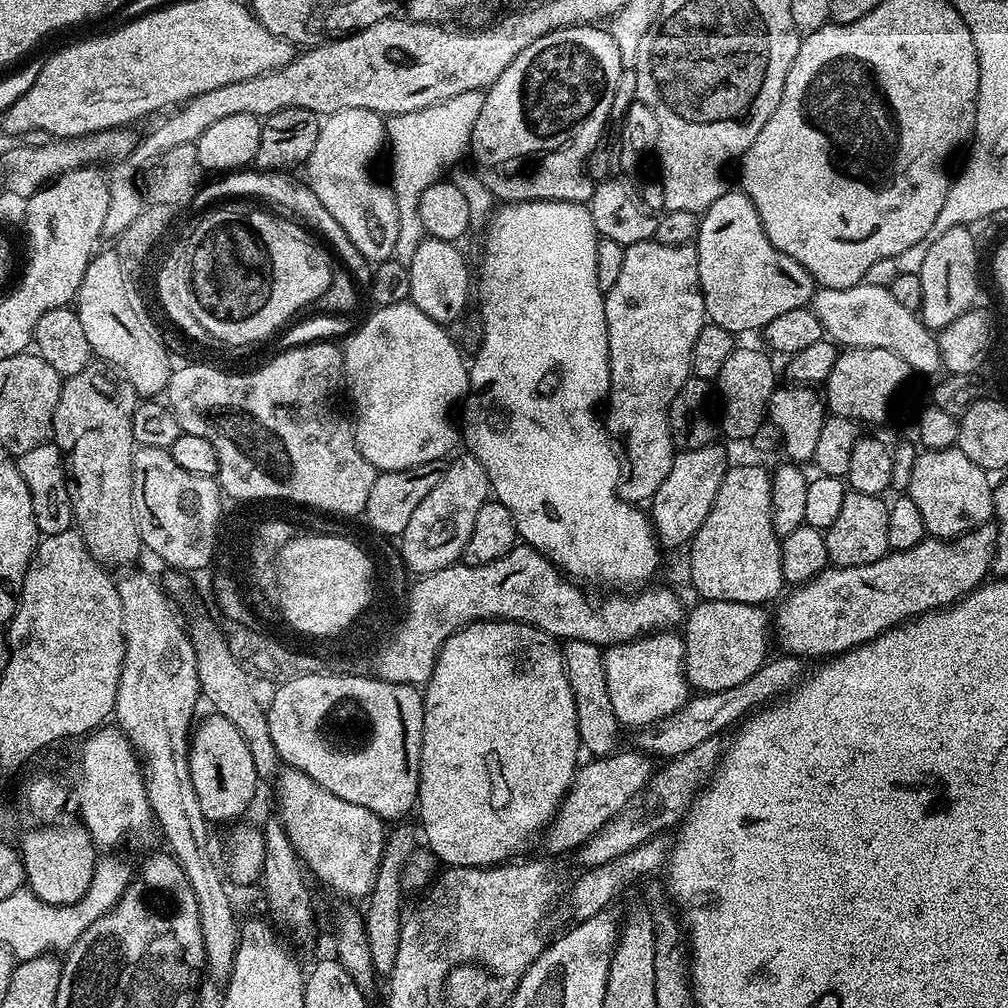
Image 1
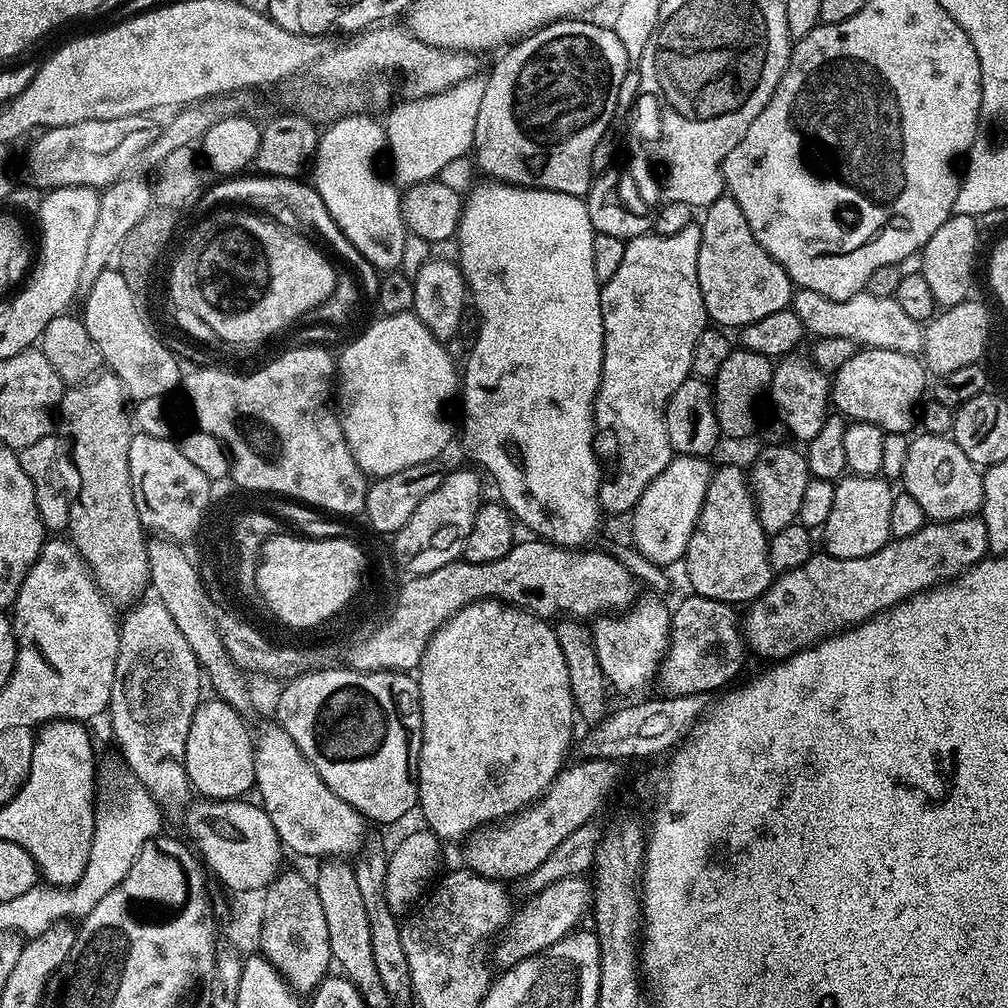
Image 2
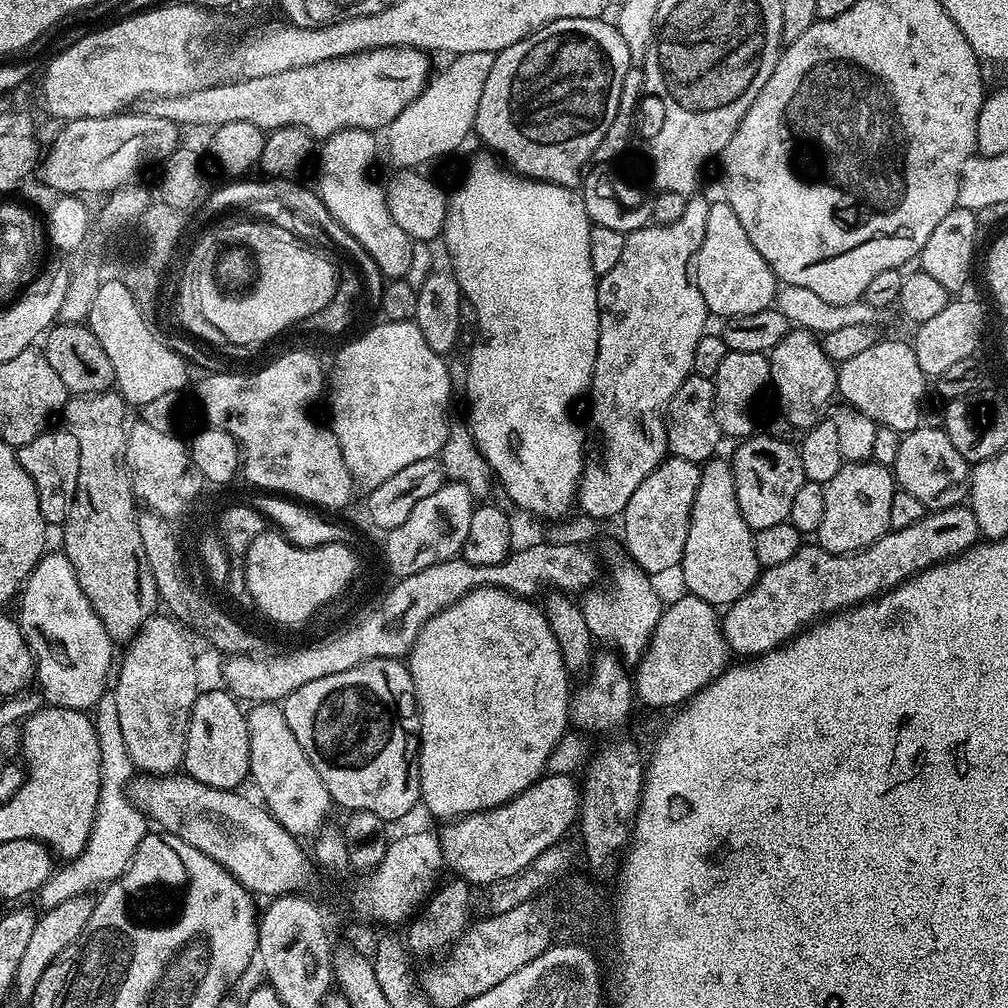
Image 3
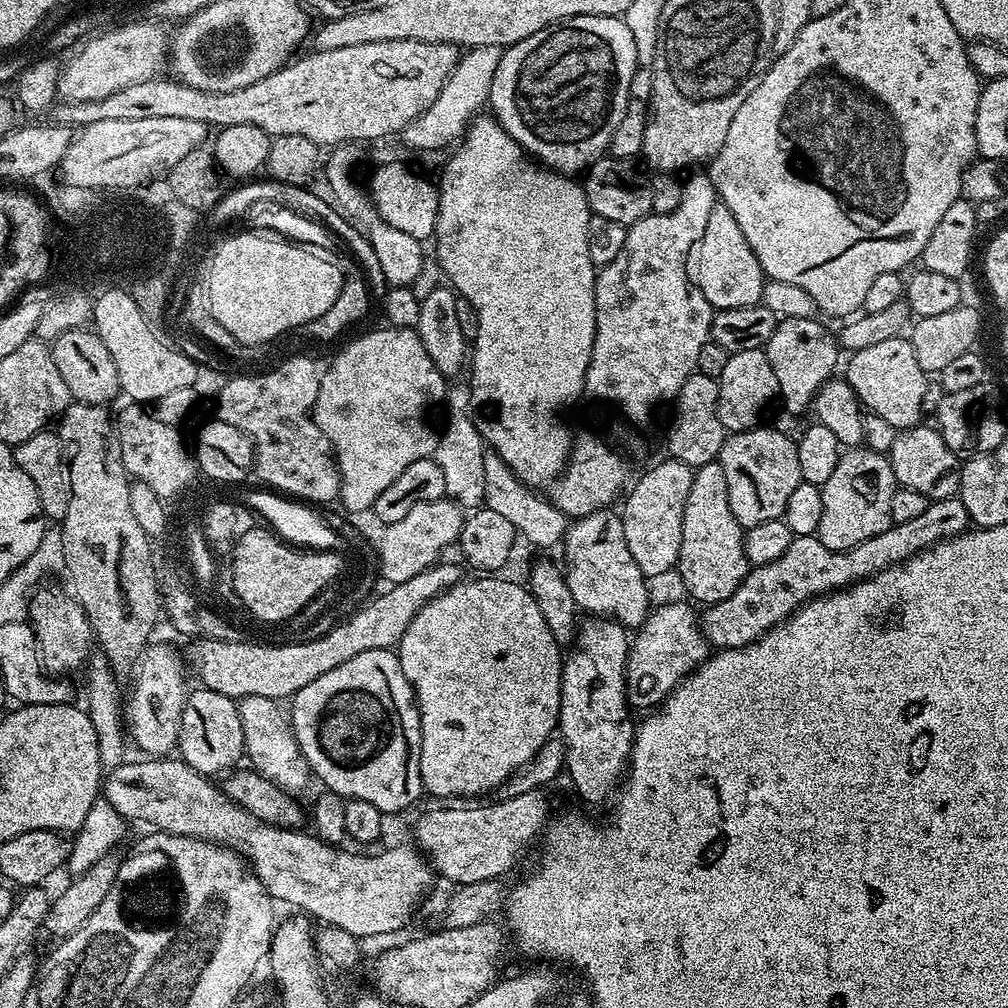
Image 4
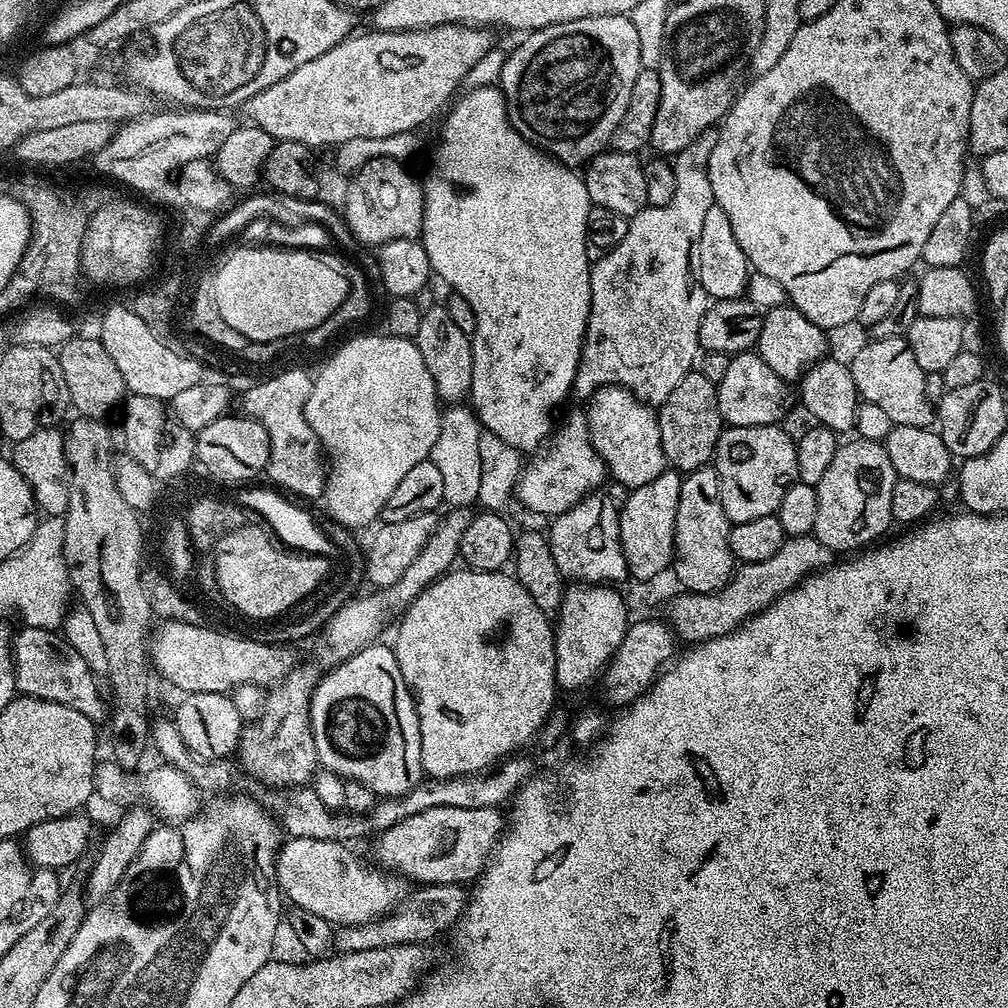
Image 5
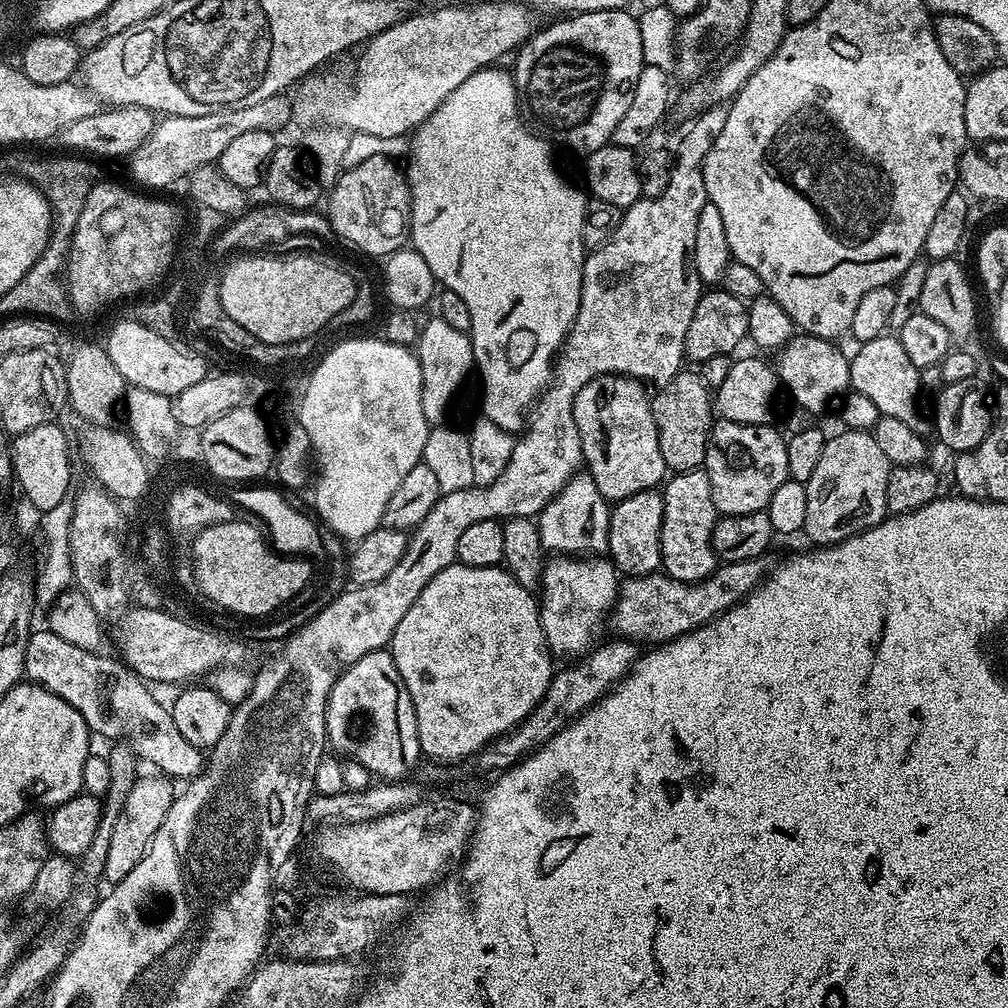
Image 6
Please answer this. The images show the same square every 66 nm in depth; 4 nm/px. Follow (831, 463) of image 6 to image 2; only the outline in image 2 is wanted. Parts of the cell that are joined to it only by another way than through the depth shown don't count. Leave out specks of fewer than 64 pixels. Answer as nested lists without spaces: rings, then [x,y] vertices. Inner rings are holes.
[[[845,475],[836,484],[834,507],[822,529],[823,551],[834,558],[866,558],[882,550],[892,539],[890,506],[893,495],[893,485],[880,476]]]

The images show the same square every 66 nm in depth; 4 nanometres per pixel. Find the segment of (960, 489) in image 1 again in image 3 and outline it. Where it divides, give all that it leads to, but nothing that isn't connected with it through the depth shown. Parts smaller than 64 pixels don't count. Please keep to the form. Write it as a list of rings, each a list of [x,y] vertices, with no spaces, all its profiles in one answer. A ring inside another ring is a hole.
[[[921,426],[915,428],[913,432],[903,433],[898,446],[898,458],[892,464],[890,471],[899,491],[914,494],[914,498],[918,498],[918,502],[922,502],[922,506],[926,510],[958,508],[969,499],[970,461],[962,458],[962,454],[958,454],[958,450],[954,450],[954,442],[950,442],[950,438],[944,432],[943,427],[927,428],[927,426]]]

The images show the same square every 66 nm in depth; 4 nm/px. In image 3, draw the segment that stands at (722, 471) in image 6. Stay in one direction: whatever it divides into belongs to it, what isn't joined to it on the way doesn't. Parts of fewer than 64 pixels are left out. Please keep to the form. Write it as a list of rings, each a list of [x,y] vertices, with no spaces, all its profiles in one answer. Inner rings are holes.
[[[760,435],[747,437],[741,443],[744,445],[730,456],[738,504],[753,533],[766,530],[766,526],[785,523],[790,514],[790,506],[794,502],[794,494],[798,494],[805,482],[802,458],[797,445],[787,444],[776,436]]]

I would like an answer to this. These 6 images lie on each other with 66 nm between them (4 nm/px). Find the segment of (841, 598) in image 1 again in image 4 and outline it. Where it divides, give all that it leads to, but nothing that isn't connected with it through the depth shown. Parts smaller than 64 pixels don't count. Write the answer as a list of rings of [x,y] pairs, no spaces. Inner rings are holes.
[[[959,498],[951,500],[934,500],[926,511],[910,522],[893,524],[891,528],[882,530],[882,534],[874,534],[866,542],[848,552],[832,552],[822,546],[820,537],[793,536],[786,554],[778,558],[778,562],[770,562],[766,566],[755,566],[748,576],[722,602],[705,607],[702,612],[704,637],[713,649],[741,648],[753,644],[764,633],[778,626],[787,616],[793,614],[802,605],[818,596],[826,596],[830,592],[839,592],[841,588],[849,588],[860,580],[868,580],[877,576],[882,570],[893,568],[919,552],[933,548],[941,540],[949,540],[970,528],[968,511]]]

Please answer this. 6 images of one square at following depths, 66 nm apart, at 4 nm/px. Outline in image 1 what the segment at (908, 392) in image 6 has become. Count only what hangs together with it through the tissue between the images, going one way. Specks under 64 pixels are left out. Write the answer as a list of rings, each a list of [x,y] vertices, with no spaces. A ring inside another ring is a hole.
[[[850,348],[839,353],[827,381],[826,408],[831,415],[850,418],[864,424],[880,424],[888,416],[892,399],[910,377],[910,369],[898,354],[890,350]]]

